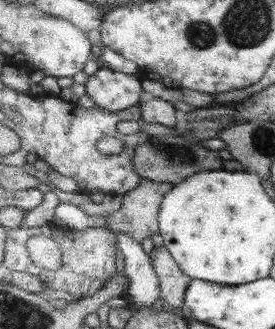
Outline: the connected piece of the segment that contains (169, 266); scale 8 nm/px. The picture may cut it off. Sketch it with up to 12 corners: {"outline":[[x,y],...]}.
{"outline":[[165,245],[150,255],[160,279],[160,298],[187,313],[185,294],[192,278]]}

